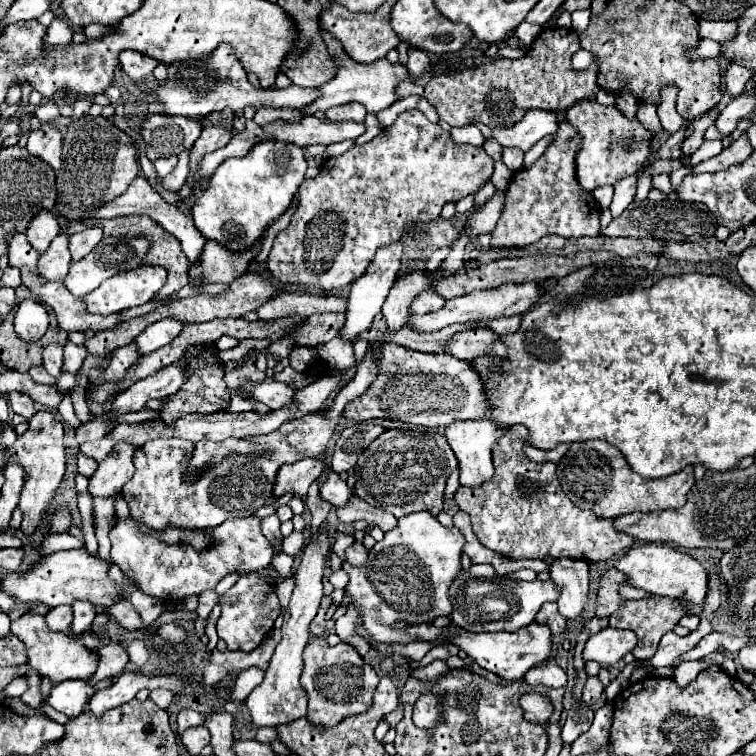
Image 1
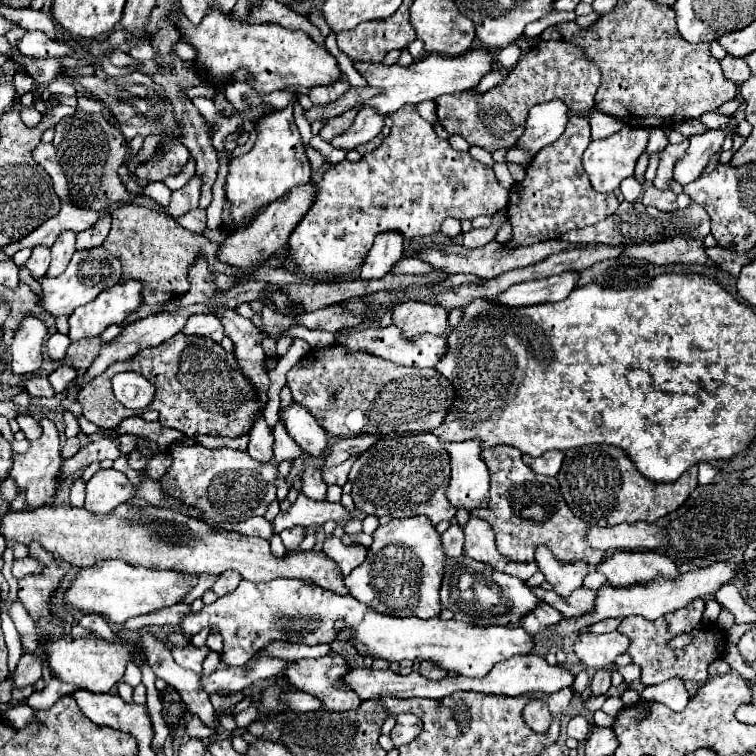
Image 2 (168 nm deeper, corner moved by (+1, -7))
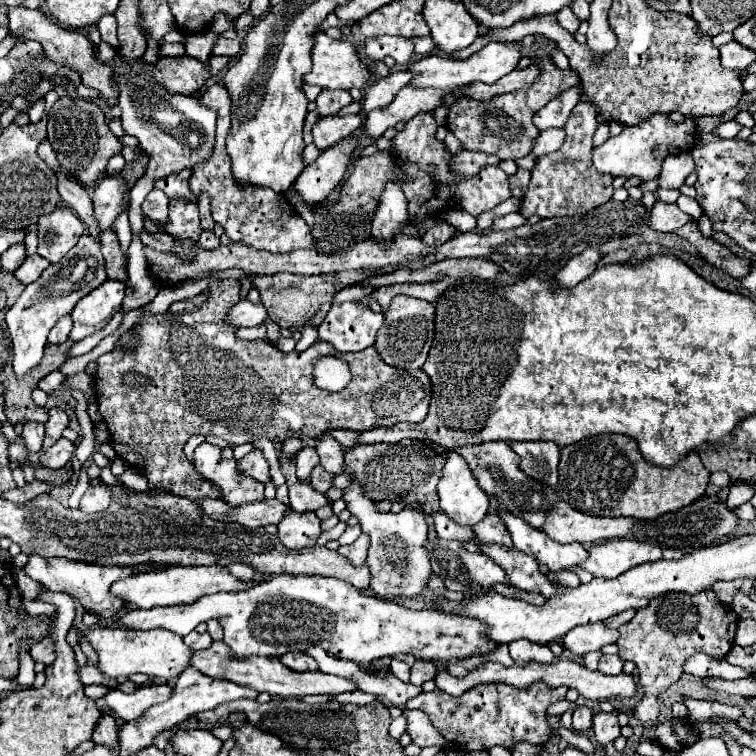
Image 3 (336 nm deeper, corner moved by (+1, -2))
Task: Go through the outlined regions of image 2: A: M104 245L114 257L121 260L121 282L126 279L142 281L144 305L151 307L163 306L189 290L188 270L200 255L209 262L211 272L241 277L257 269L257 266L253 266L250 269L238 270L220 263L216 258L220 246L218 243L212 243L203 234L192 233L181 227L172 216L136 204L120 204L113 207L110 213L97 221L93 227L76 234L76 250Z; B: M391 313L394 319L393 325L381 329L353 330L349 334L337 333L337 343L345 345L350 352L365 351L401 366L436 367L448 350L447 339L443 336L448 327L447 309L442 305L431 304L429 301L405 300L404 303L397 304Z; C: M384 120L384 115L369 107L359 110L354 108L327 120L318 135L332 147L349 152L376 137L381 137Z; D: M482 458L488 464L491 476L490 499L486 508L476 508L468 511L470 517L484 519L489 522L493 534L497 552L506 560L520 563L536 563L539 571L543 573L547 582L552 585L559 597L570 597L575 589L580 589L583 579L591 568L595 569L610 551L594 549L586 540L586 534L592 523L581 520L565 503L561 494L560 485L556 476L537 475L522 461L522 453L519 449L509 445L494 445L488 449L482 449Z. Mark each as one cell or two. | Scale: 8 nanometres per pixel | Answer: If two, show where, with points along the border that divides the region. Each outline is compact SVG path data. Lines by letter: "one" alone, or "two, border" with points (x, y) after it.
A: two, border (110, 212), (111, 223), (104, 242), (105, 244)
B: two, border (394, 323), (409, 339), (423, 332), (442, 336)
C: two, border (358, 110), (352, 123), (345, 130), (327, 141)
D: two, border (534, 562), (534, 551), (540, 545), (543, 545), (558, 560), (584, 560), (591, 567)

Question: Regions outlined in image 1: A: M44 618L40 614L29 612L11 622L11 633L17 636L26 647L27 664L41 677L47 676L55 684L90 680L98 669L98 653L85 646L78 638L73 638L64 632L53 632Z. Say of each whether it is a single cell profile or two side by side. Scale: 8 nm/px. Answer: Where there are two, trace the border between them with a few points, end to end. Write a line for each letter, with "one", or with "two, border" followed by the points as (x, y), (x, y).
A: one

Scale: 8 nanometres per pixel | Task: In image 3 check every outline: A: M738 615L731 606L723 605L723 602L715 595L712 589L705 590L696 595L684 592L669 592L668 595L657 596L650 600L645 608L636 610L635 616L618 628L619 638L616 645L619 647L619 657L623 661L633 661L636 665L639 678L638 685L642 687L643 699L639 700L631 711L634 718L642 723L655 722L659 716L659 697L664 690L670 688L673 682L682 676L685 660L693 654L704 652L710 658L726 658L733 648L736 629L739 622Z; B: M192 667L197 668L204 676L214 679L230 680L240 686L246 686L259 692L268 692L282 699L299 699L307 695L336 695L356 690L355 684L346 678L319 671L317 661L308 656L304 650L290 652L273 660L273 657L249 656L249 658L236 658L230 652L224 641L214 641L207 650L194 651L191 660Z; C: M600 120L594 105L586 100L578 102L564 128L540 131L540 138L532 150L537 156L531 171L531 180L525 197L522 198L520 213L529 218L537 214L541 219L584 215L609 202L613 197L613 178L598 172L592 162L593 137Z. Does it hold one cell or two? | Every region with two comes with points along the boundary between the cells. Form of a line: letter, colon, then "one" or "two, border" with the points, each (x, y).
A: one
B: two, border (278, 658), (282, 663), (296, 671), (318, 670)
C: two, border (564, 128), (565, 137), (561, 145), (551, 153), (538, 157)

